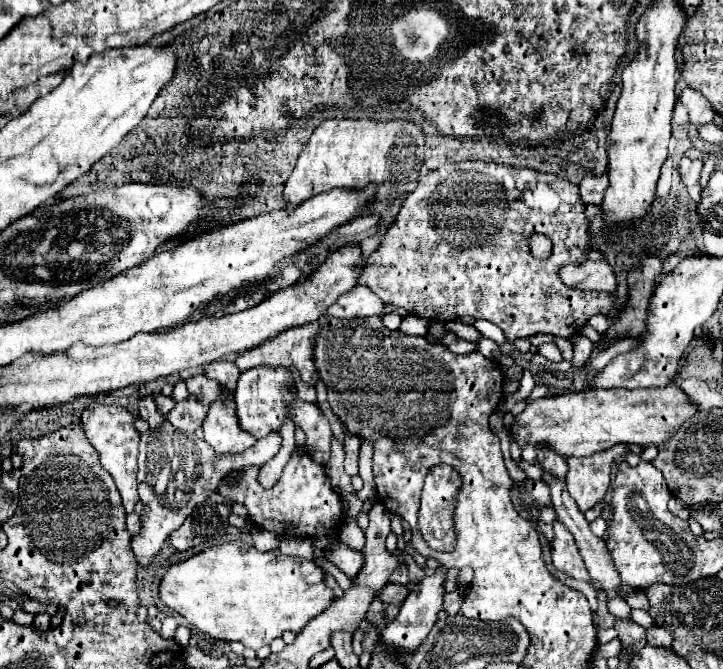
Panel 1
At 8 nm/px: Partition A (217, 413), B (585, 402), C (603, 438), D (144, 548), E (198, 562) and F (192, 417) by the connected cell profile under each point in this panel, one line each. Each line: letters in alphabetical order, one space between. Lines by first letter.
A
B C
D
E
F

